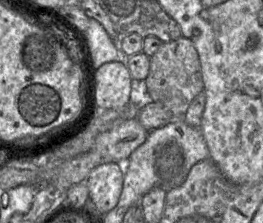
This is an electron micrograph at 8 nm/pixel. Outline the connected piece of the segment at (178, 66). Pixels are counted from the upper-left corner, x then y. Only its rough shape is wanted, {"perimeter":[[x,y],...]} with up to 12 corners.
{"perimeter":[[191,40],[150,57],[144,101],[184,118],[204,90]]}

